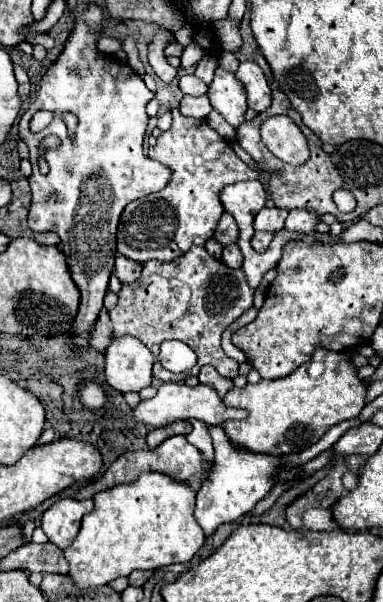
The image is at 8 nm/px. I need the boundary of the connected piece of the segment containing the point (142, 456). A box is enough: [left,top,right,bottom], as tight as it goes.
[75,436,211,500]

